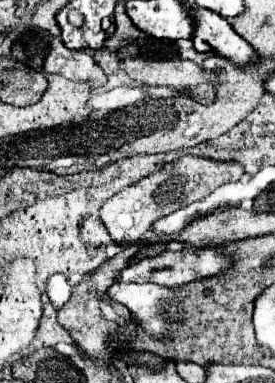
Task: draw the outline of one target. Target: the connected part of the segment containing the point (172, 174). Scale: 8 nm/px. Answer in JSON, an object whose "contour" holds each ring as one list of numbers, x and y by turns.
{"contour":[[192,155,180,157,178,161,164,165,160,171,148,175,146,179,126,187,124,191,110,197,100,209,100,219,116,243,120,243,120,245,136,243,142,235,152,231,152,225,160,217,168,215,172,211,178,211,178,209,190,205,192,201,206,197,222,183,238,181,242,175,244,175,244,169,238,163,218,163,218,161,212,161,206,157,192,157]]}

